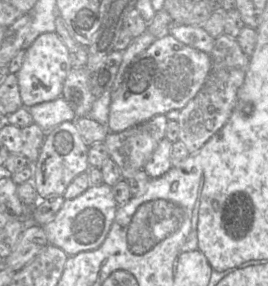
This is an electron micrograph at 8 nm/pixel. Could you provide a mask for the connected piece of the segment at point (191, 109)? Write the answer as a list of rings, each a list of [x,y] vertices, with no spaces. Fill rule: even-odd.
[[[222,34],[215,38],[211,57],[211,69],[203,87],[197,95],[180,110],[179,140],[189,154],[197,153],[211,137],[219,132],[229,121],[238,102],[238,92],[242,87],[249,66],[250,57],[241,49],[236,38]]]

